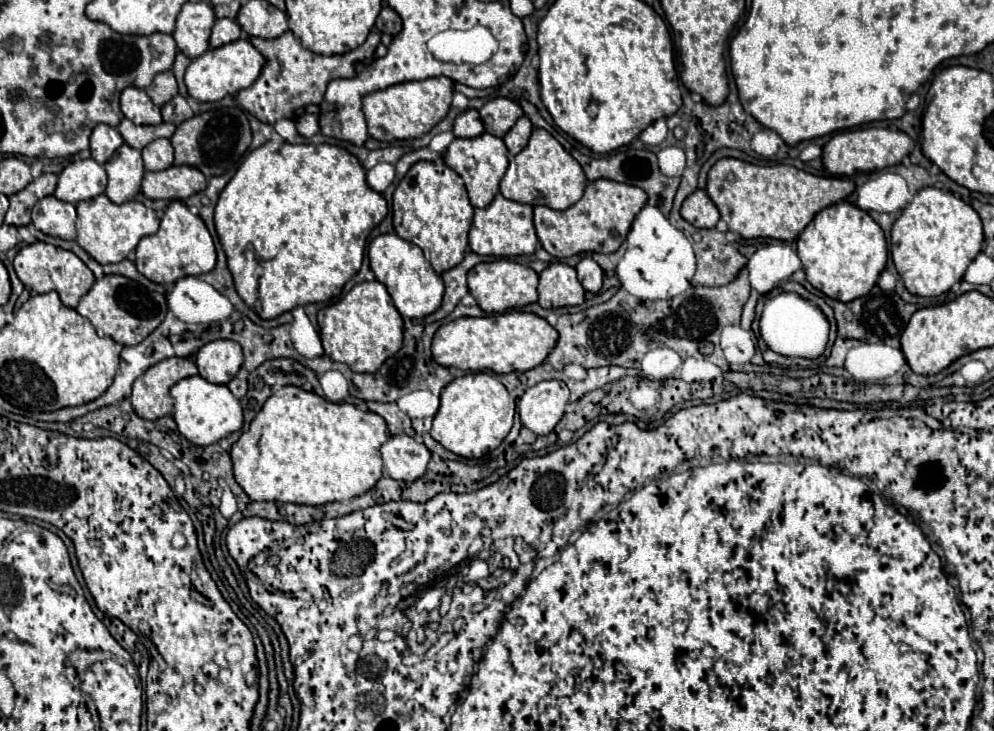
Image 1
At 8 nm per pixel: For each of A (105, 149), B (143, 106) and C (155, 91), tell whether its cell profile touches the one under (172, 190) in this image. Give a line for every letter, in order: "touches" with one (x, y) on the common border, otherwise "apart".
A: apart
B: apart
C: apart

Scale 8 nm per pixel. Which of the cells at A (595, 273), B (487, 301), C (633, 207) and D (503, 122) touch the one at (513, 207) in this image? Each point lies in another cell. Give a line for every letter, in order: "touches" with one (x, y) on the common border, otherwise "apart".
A: apart
B: touches (505, 257)
C: touches (534, 227)
D: apart

